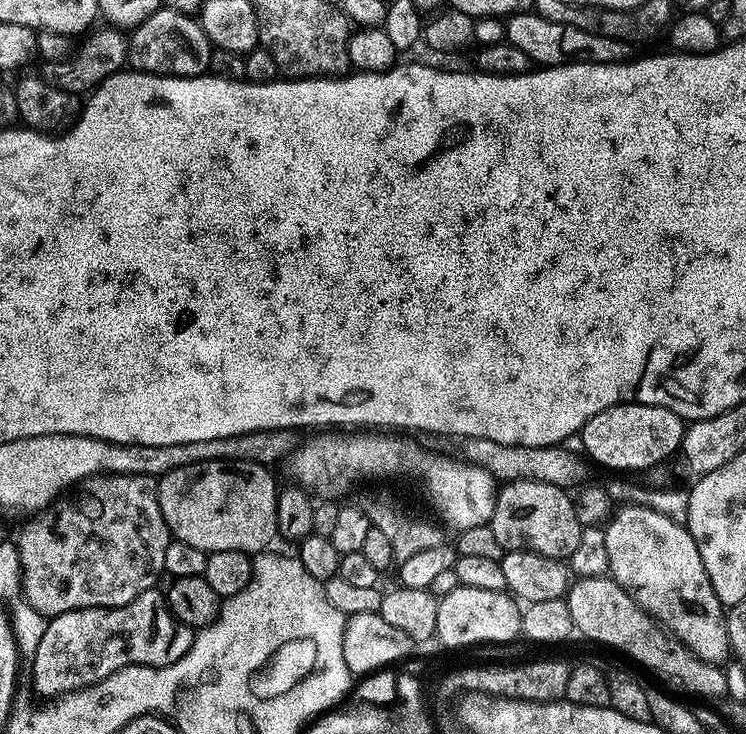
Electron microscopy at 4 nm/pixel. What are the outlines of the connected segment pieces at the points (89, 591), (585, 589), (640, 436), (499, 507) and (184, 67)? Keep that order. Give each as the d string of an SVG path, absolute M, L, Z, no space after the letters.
M107 476L97 479L92 486L85 496L66 505L49 524L36 524L18 539L22 596L24 592L29 606L44 618L79 608L126 606L138 594L161 583L170 533L158 502L157 481L151 476Z
M607 575L579 577L569 587L566 603L572 627L577 633L581 632L588 640L597 640L600 644L609 644L610 647L625 652L630 659L649 668L661 680L661 685L669 684L664 686L673 693L689 692L692 696L701 696L704 699L701 701L704 702L714 702L710 700L729 695L728 674L720 664L711 664L695 656L681 640L653 620L623 586Z
M615 404L602 414L594 414L590 422L580 429L578 440L584 443L588 456L596 464L613 468L613 473L630 474L643 468L652 468L667 456L675 457L684 437L685 421L668 408L653 404Z
M509 480L497 491L490 521L494 530L494 538L502 542L502 546L509 552L522 550L549 556L555 560L567 561L578 547L578 538L582 525L575 516L573 497L565 489L538 482L537 480Z
M159 7L150 18L131 29L128 41L128 58L131 67L137 72L148 72L152 76L202 76L208 72L208 63L212 57L213 46L208 35L202 30L199 19L189 13L179 12L173 8Z

